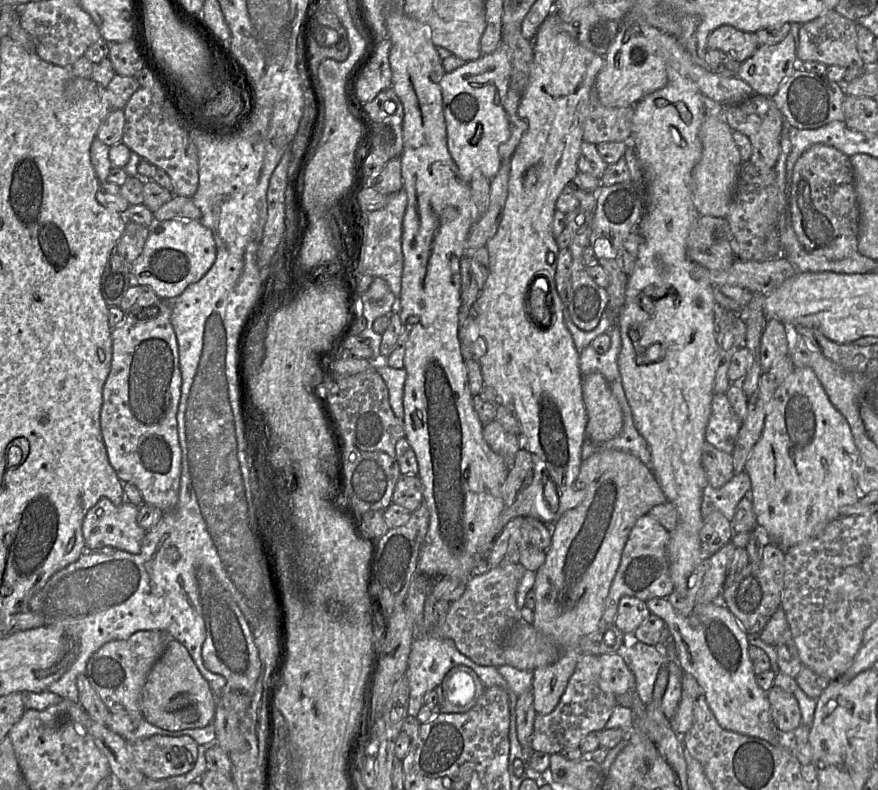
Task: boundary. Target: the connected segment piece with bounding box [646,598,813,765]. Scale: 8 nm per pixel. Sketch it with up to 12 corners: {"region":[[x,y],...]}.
{"region":[[649,599],[682,671],[723,728],[788,747],[808,742],[773,723],[749,636],[722,602],[688,616]]}

